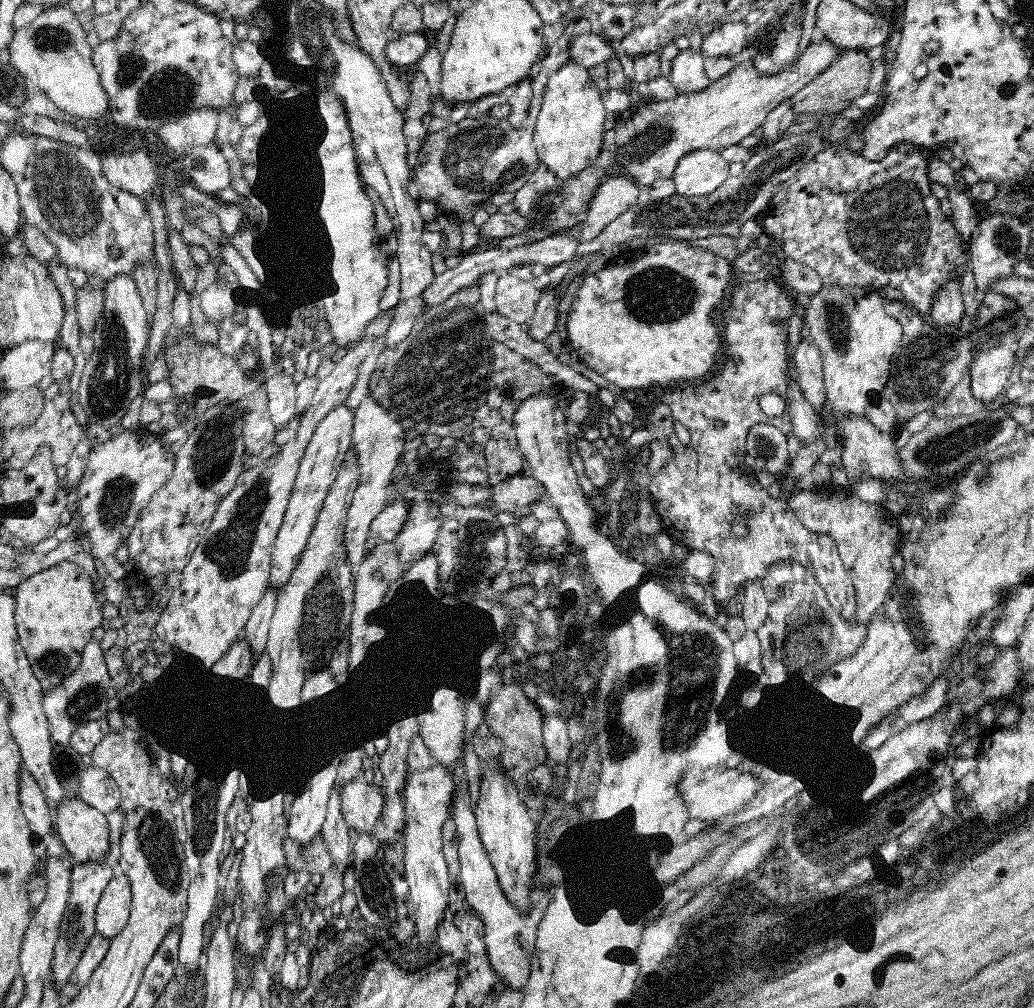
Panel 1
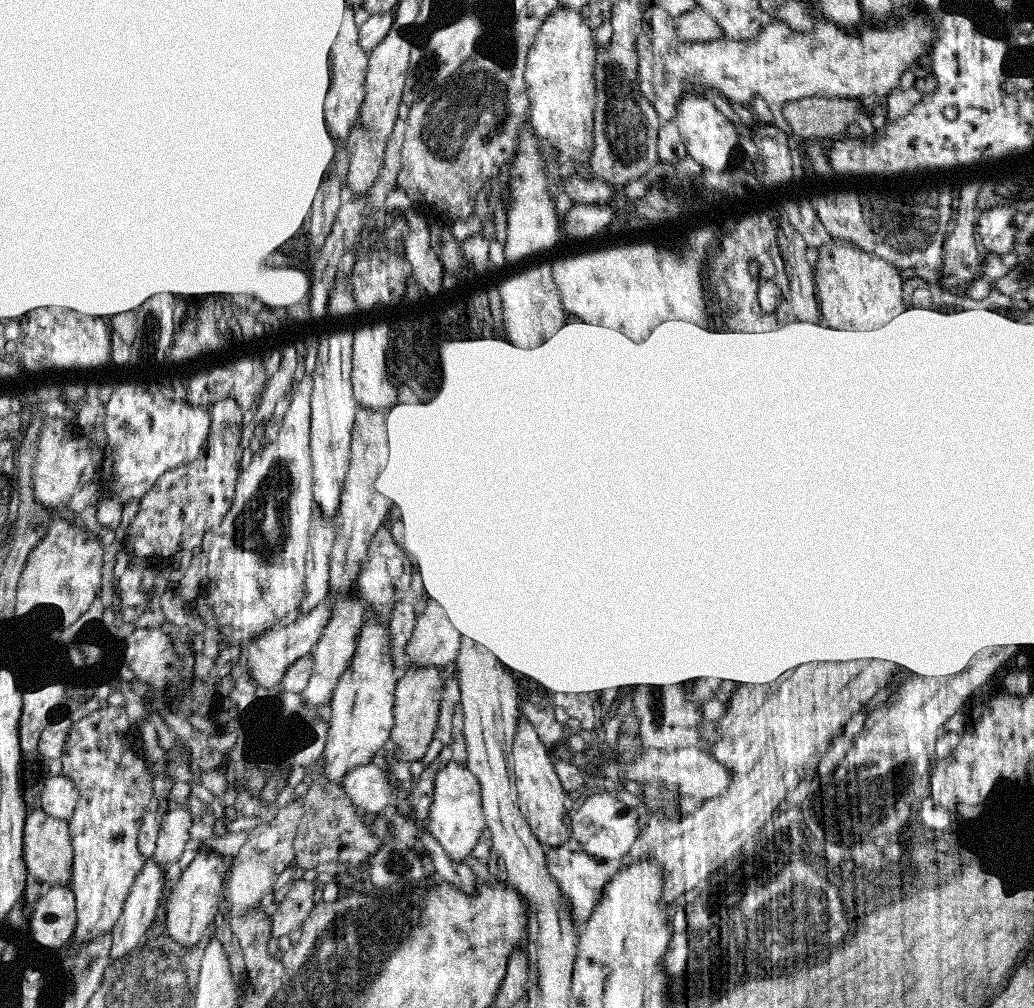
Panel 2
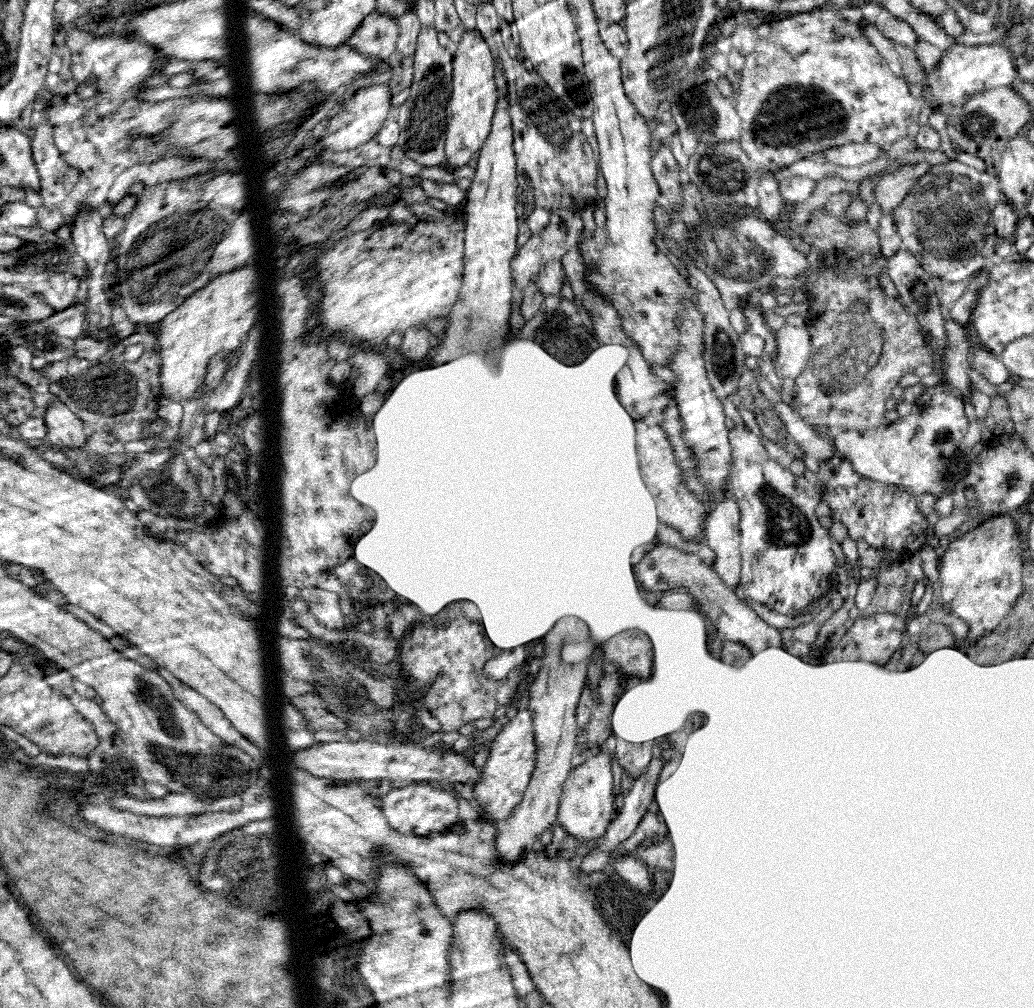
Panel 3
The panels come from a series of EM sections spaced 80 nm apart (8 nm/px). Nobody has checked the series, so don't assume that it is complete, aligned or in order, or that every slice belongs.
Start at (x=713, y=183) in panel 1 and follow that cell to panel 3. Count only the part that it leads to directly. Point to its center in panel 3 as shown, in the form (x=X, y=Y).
(x=357, y=123)

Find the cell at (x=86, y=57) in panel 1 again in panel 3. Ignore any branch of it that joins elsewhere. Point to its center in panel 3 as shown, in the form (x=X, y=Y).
(x=965, y=71)

